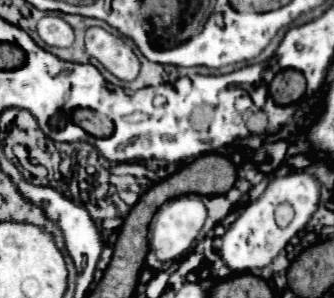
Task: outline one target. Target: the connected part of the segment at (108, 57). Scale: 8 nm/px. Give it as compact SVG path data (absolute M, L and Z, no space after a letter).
M90 27L86 31L86 51L122 81L134 81L140 73L140 61L134 51L102 27Z

